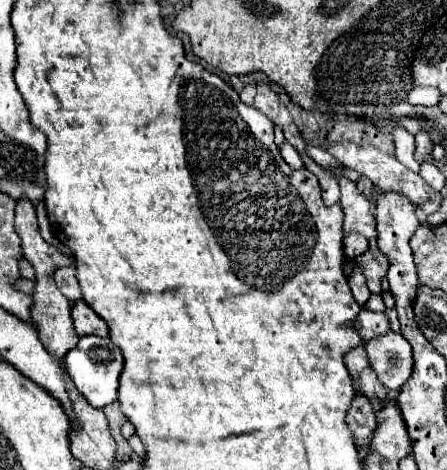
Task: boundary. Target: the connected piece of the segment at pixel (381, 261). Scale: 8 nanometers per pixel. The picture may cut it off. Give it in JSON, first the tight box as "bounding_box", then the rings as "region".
{"bounding_box":[352,251,386,293],"region":[[[366,251],[360,255],[360,261],[352,263],[354,269],[360,267],[360,271],[366,277],[368,289],[370,293],[380,293],[380,279],[386,275],[386,257],[382,257],[382,253],[376,251]]]}

